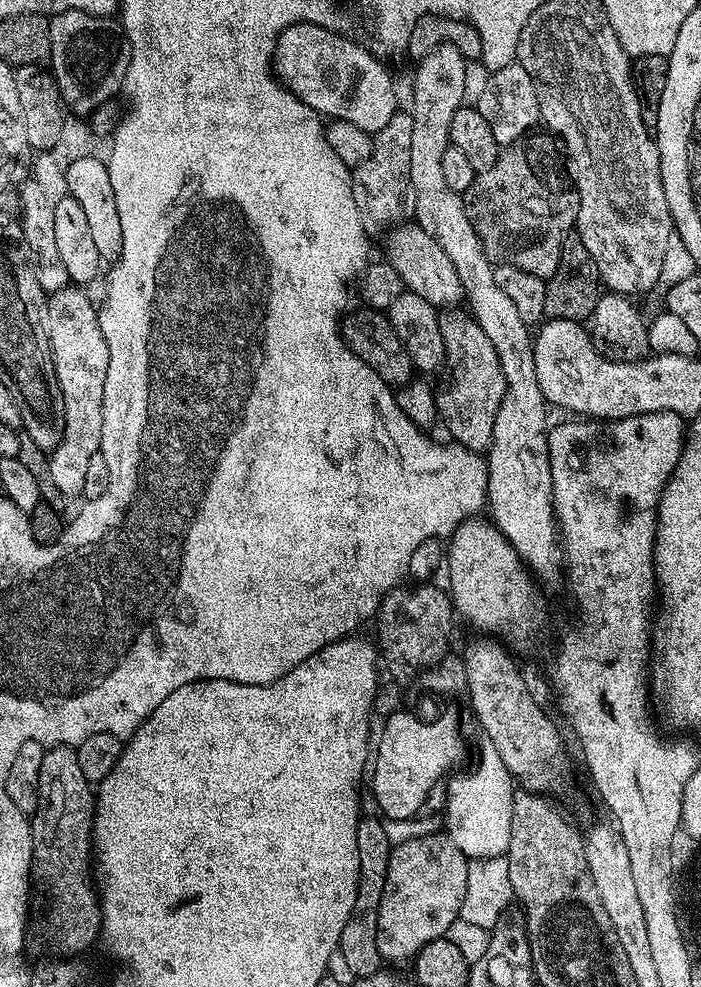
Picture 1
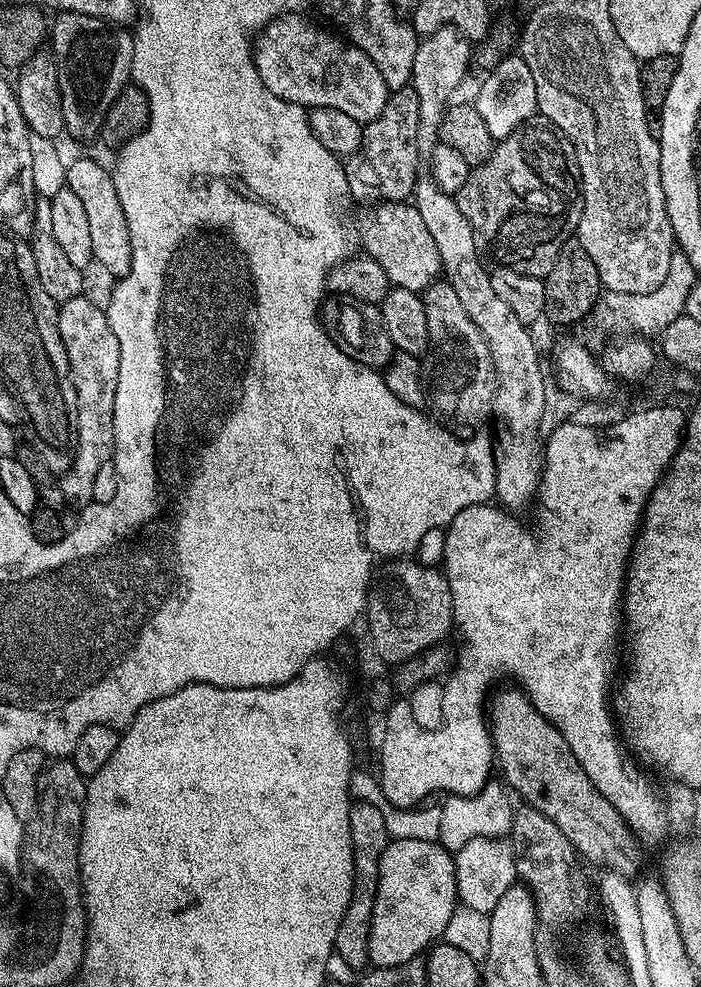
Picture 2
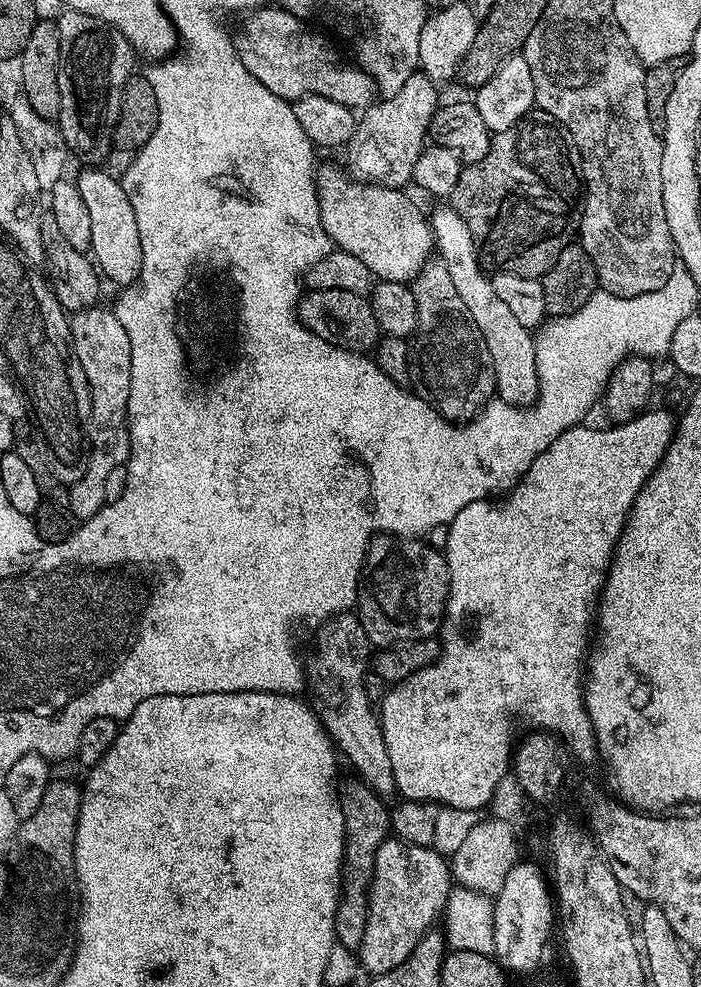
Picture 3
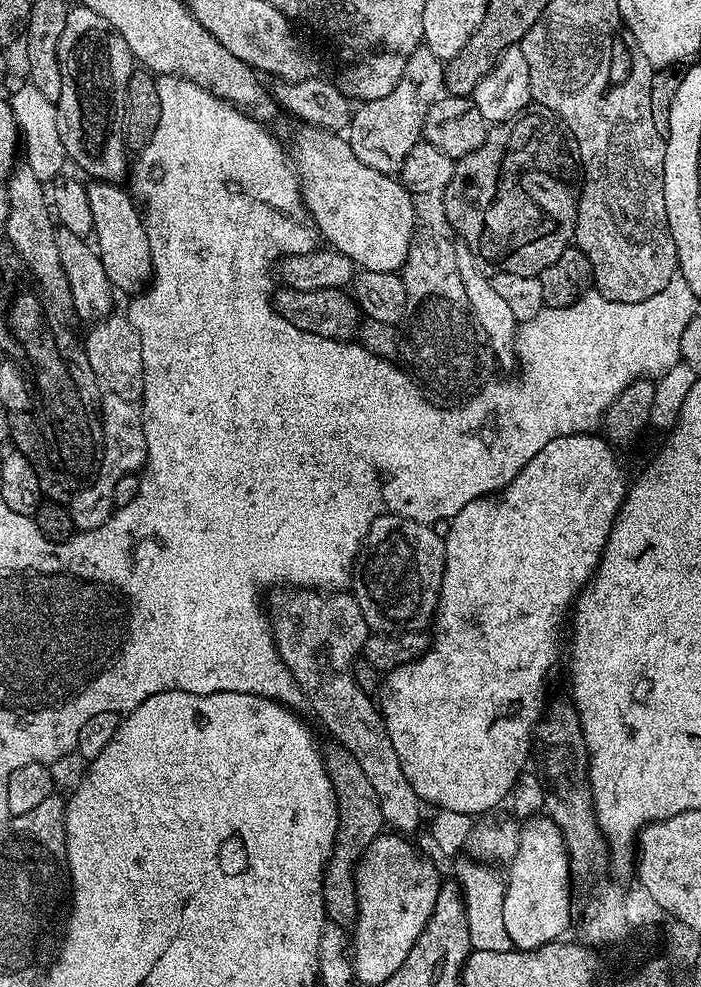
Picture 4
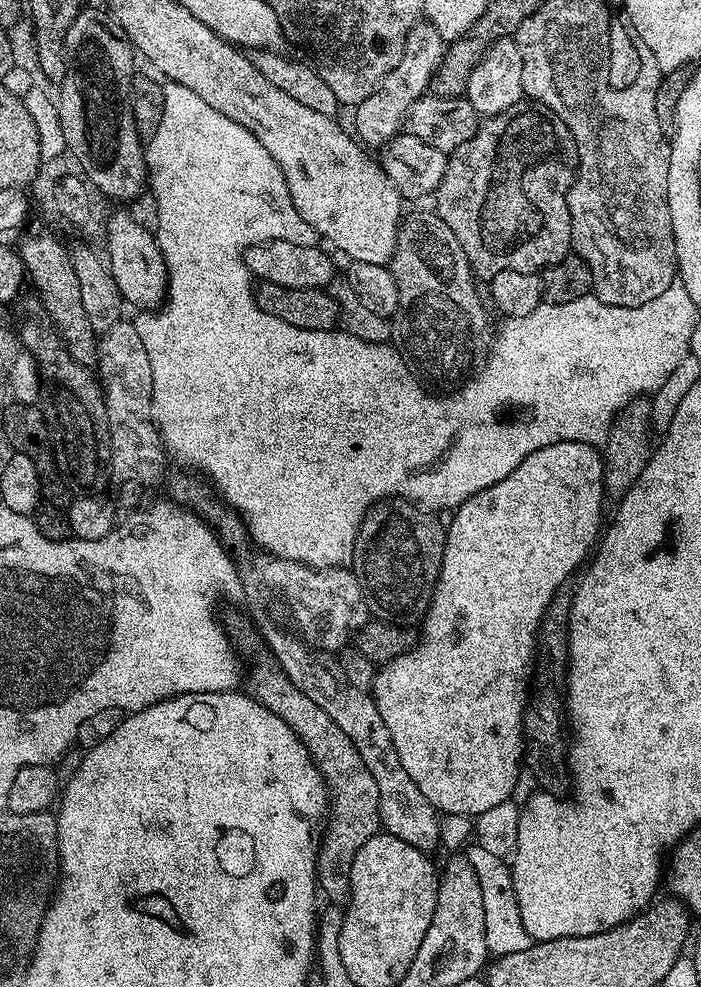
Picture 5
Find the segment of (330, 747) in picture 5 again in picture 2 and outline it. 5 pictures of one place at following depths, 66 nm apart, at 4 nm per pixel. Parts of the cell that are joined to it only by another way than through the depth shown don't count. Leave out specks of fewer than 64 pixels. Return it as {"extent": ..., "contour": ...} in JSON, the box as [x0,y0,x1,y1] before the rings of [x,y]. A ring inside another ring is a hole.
{"extent":[334,803,390,970],"contour":[[[353,803],[350,810],[350,838],[354,850],[352,897],[350,906],[346,906],[346,914],[342,922],[338,922],[334,952],[340,955],[352,969],[360,970],[369,963],[368,943],[370,942],[370,922],[374,914],[374,898],[378,890],[378,866],[382,862],[382,850],[386,850],[386,846],[390,843],[382,811],[370,803]]]}

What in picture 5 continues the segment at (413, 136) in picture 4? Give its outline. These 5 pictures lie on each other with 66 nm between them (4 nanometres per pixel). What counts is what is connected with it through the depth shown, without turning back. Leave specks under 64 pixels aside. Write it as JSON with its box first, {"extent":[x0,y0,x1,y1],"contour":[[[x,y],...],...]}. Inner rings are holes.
{"extent":[355,22,446,149],"contour":[[[417,22],[406,38],[406,46],[402,58],[398,58],[398,66],[386,74],[386,78],[366,98],[366,102],[355,105],[356,129],[355,135],[361,145],[369,149],[383,149],[395,136],[401,135],[404,119],[408,117],[410,106],[418,102],[432,87],[432,76],[444,57],[446,41],[434,30],[434,26],[427,22]]]}

